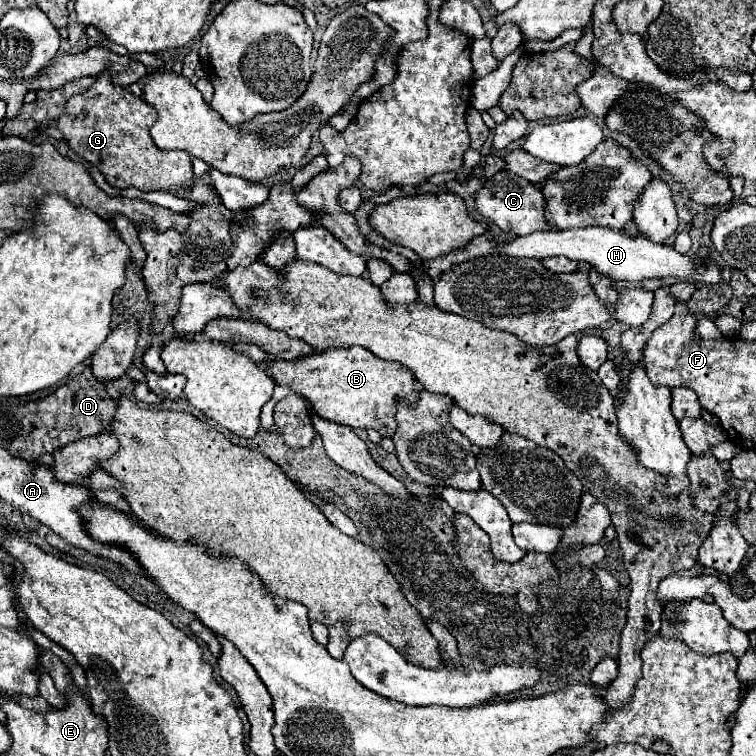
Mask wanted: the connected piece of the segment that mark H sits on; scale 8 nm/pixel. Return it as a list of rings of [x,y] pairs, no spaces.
[[[591,226],[591,228],[569,228],[557,232],[533,232],[523,238],[515,238],[513,242],[501,246],[501,254],[515,258],[535,258],[543,260],[547,256],[567,256],[575,262],[589,262],[597,272],[611,276],[613,280],[631,280],[641,282],[645,278],[669,278],[679,276],[687,278],[695,274],[693,258],[675,252],[671,246],[655,244],[647,238],[629,238],[623,232],[615,232],[611,228]]]

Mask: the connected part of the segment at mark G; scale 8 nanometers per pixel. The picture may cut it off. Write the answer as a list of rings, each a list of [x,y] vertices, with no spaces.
[[[101,72],[91,88],[67,100],[63,116],[57,120],[57,128],[67,138],[69,148],[83,160],[97,166],[105,180],[115,188],[135,186],[143,192],[173,192],[181,186],[189,188],[193,184],[191,156],[183,150],[159,150],[153,144],[149,128],[155,118],[157,114],[153,106],[135,96],[131,90],[115,86],[109,72]]]

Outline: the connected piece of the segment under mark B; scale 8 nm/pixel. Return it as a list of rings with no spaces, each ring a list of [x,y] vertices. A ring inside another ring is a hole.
[[[361,346],[347,350],[331,348],[327,352],[291,362],[271,360],[263,366],[279,386],[287,386],[309,400],[321,418],[351,428],[373,428],[387,438],[391,438],[397,428],[395,414],[399,400],[413,404],[419,398],[419,386],[415,376],[411,376],[411,370],[397,362],[383,362]]]

